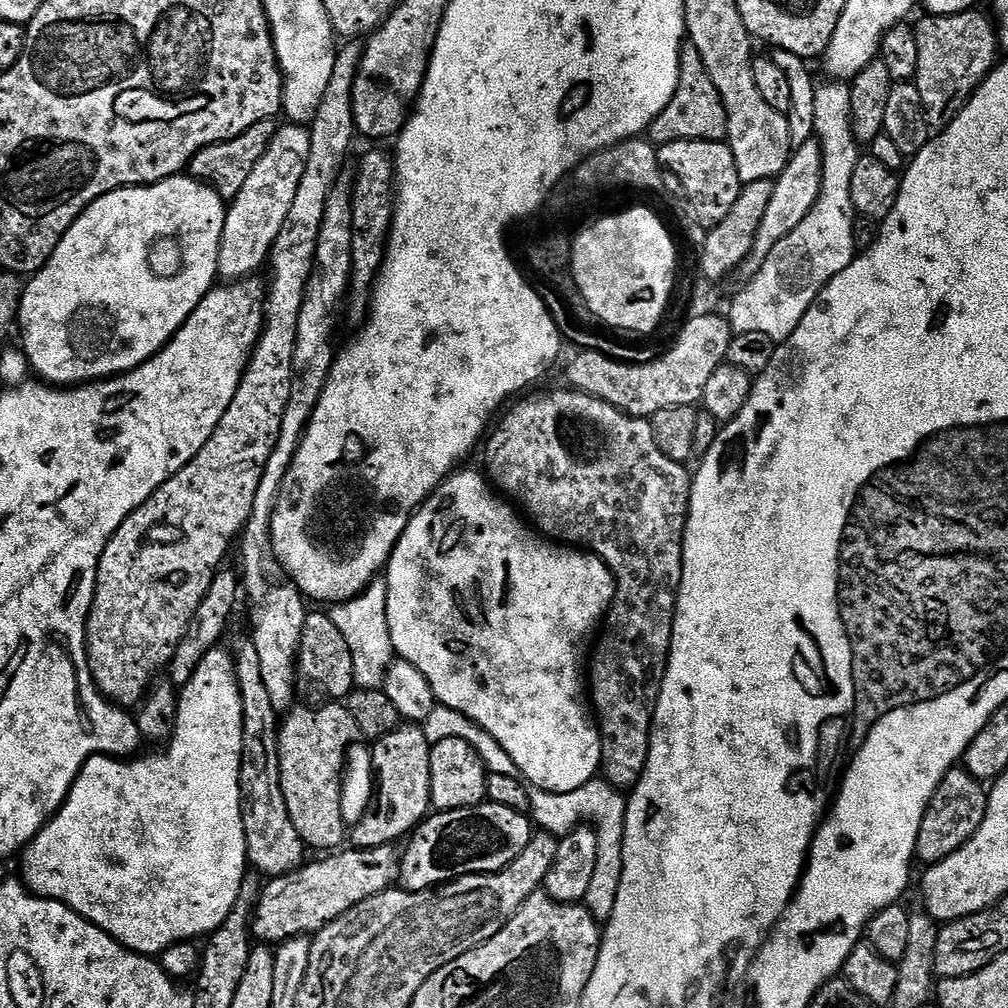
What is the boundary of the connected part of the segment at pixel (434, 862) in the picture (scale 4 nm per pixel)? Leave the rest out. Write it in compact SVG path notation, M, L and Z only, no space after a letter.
M481 802L479 804L475 804L474 806L470 806L469 808L451 808L449 812L433 811L431 815L421 820L420 823L416 825L414 831L407 837L406 843L403 845L403 847L405 846L404 852L402 848L402 855L399 857L398 860L399 887L406 892L424 894L427 893L429 890L435 889L432 888L435 886L435 884L441 884L440 886L444 886L461 876L479 876L485 872L501 872L501 870L504 869L506 865L508 865L510 862L514 862L514 858L518 858L518 854L522 854L522 850L526 850L526 846L530 846L533 835L533 821L529 819L529 817L525 815L525 813L515 812L514 810L510 810L509 808L507 808L506 806L502 806L501 804Z

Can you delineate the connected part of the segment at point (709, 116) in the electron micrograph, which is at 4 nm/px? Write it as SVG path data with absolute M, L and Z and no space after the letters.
M691 42L680 45L680 77L674 98L658 114L658 118L648 128L647 139L653 145L669 144L672 140L718 140L723 141L728 135L728 119L726 106L722 102L722 94L718 94L718 86L714 86L714 78L706 70L702 62L702 54L698 54L698 46Z

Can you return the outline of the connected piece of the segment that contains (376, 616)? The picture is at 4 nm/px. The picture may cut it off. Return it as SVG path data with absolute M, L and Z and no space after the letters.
M373 579L372 583L351 600L331 605L330 615L334 626L342 630L346 646L350 646L350 658L354 660L354 678L357 689L379 689L384 683L384 674L394 659L394 649L388 625L388 589L385 581Z

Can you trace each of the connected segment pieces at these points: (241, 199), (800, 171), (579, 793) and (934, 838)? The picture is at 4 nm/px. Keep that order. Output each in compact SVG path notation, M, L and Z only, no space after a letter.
M295 122L285 125L285 128L284 125L277 127L266 154L262 154L258 166L250 170L246 186L242 186L240 193L227 205L216 267L217 273L225 281L239 282L256 274L263 264L265 267L274 242L286 222L286 214L290 214L290 202L294 200L310 154L310 138L307 127Z
M810 139L799 145L788 157L788 165L781 170L774 183L774 198L770 198L770 206L766 206L766 214L758 226L752 252L738 269L738 276L741 276L741 281L744 282L752 279L753 274L762 266L762 262L766 262L770 250L774 250L774 246L778 246L778 242L782 242L782 238L786 238L786 234L790 234L790 230L794 230L794 226L798 226L798 222L802 222L802 218L810 214L814 202L820 197L822 154L819 143L815 139Z
M593 778L590 783L578 786L578 790L569 792L529 791L528 806L531 819L534 821L535 827L540 830L551 828L568 830L581 822L590 822L598 838L598 862L594 866L594 878L590 881L590 890L586 890L586 898L583 903L593 918L598 922L606 922L614 910L614 902L622 878L624 815L628 809L625 797L607 780Z
M957 766L947 772L924 812L916 839L915 859L919 863L921 860L924 866L931 866L959 850L976 833L978 826L982 826L988 809L988 793L989 789L975 780L967 768Z

